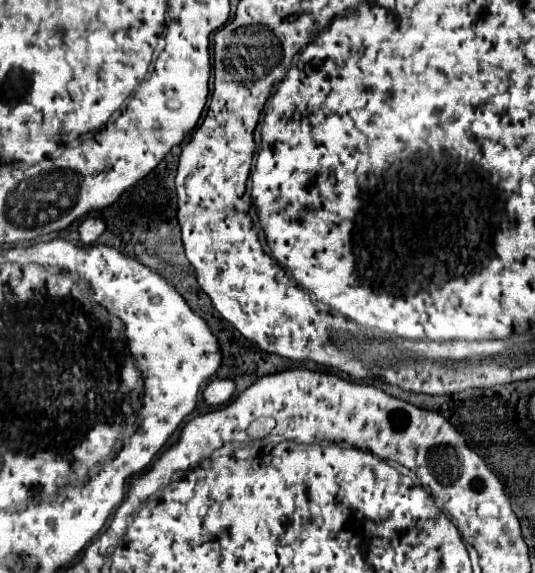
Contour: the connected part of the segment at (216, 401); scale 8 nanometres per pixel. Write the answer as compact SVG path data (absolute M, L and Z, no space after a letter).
M212 380L204 388L204 400L206 400L206 404L220 406L220 404L226 404L232 398L234 390L236 390L236 386L234 386L232 380Z

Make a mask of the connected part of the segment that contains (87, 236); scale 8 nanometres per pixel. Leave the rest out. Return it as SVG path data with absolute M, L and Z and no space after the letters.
M86 218L80 228L78 228L78 234L80 234L80 240L84 244L94 244L96 238L106 230L106 222L102 218Z

